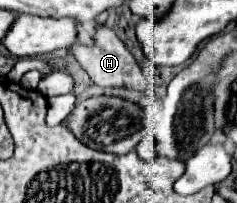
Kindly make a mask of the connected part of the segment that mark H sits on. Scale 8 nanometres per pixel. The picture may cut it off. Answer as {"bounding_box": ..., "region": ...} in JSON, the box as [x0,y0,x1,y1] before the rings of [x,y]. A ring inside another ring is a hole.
{"bounding_box":[69,24,149,90],"region":[[[95,24],[93,40],[95,40],[93,46],[83,46],[83,44],[75,42],[69,48],[69,52],[87,70],[87,74],[91,76],[91,80],[95,84],[99,84],[99,86],[133,86],[135,90],[149,90],[149,82],[143,76],[141,68],[137,66],[135,58],[125,48],[125,44],[121,44],[121,40],[115,36],[115,32],[111,28],[107,28],[105,24]]]}

